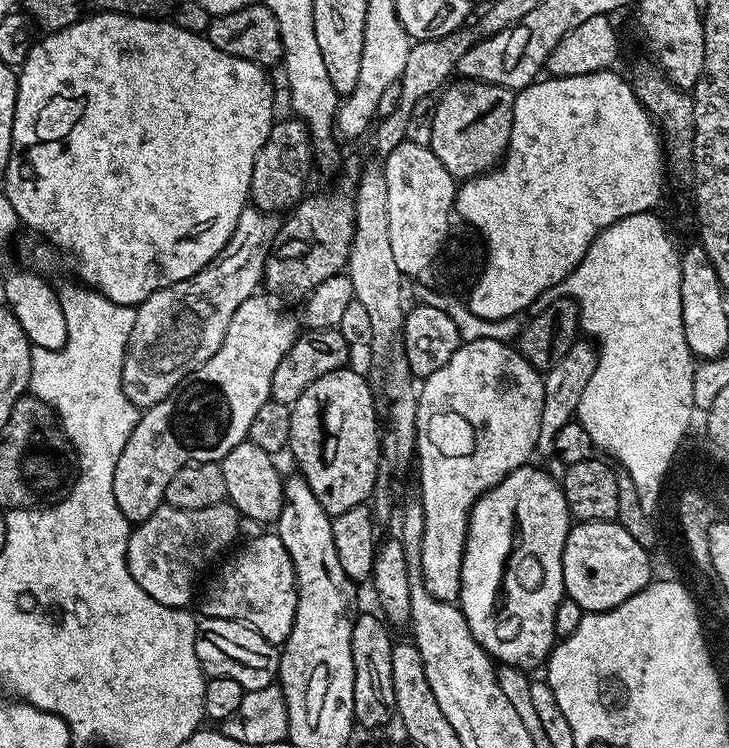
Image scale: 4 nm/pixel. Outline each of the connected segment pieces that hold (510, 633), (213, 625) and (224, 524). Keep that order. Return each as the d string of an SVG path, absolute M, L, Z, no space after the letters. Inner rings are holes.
M525 466L514 470L489 492L485 492L472 509L470 535L462 554L462 590L458 607L470 626L470 634L493 661L523 670L545 663L558 643L554 630L554 614L566 598L562 554L568 541L568 530L574 521L568 511L564 489L548 472ZM476 540L505 540L512 544L509 556L476 556Z
M209 616L196 626L196 653L205 677L234 678L245 692L262 690L277 679L280 671L280 652L277 645L266 642L258 630L248 624L226 618Z
M230 502L206 506L202 510L161 506L129 531L126 562L130 578L134 578L150 598L162 602L162 606L187 609L196 588L196 575L215 556L223 557L233 547L231 544L240 532L240 523L242 517Z

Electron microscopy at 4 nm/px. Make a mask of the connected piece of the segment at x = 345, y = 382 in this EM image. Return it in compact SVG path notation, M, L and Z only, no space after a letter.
M345 366L324 374L295 398L288 448L314 498L331 517L365 503L375 490L382 461L382 424L376 421L373 385L371 388L352 366Z

